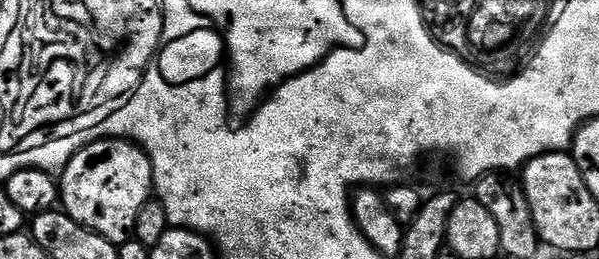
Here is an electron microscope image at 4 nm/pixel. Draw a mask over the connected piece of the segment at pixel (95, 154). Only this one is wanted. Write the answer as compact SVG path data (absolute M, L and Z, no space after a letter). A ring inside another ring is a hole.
M98 139L72 157L67 168L61 173L58 184L62 210L66 211L69 217L73 217L73 221L95 231L110 243L126 243L132 238L137 213L141 213L141 209L153 195L151 159L146 151L126 139Z

